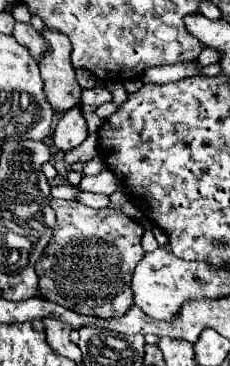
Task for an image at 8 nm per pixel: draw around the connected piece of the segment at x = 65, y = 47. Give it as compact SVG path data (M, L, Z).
M43 29L47 43L47 53L39 61L41 79L45 83L45 97L53 105L53 113L63 113L71 105L79 103L81 87L75 79L75 69L71 65L71 43L61 37L59 31Z

